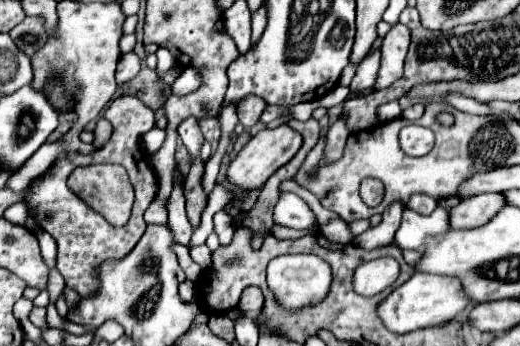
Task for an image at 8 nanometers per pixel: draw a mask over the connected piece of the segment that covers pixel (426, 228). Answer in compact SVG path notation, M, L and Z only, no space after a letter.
M437 206L431 216L421 216L405 208L401 228L395 236L395 244L403 250L423 250L423 242L427 242L427 238L445 234L449 228L451 226L447 222L447 208Z

